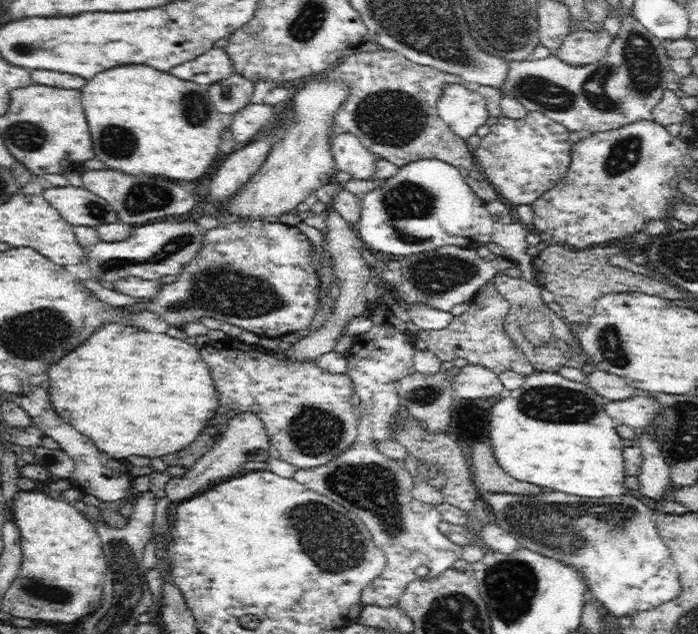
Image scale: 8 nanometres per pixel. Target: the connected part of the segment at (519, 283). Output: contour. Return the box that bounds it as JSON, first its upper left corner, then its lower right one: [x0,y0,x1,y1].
[492,274,588,373]

